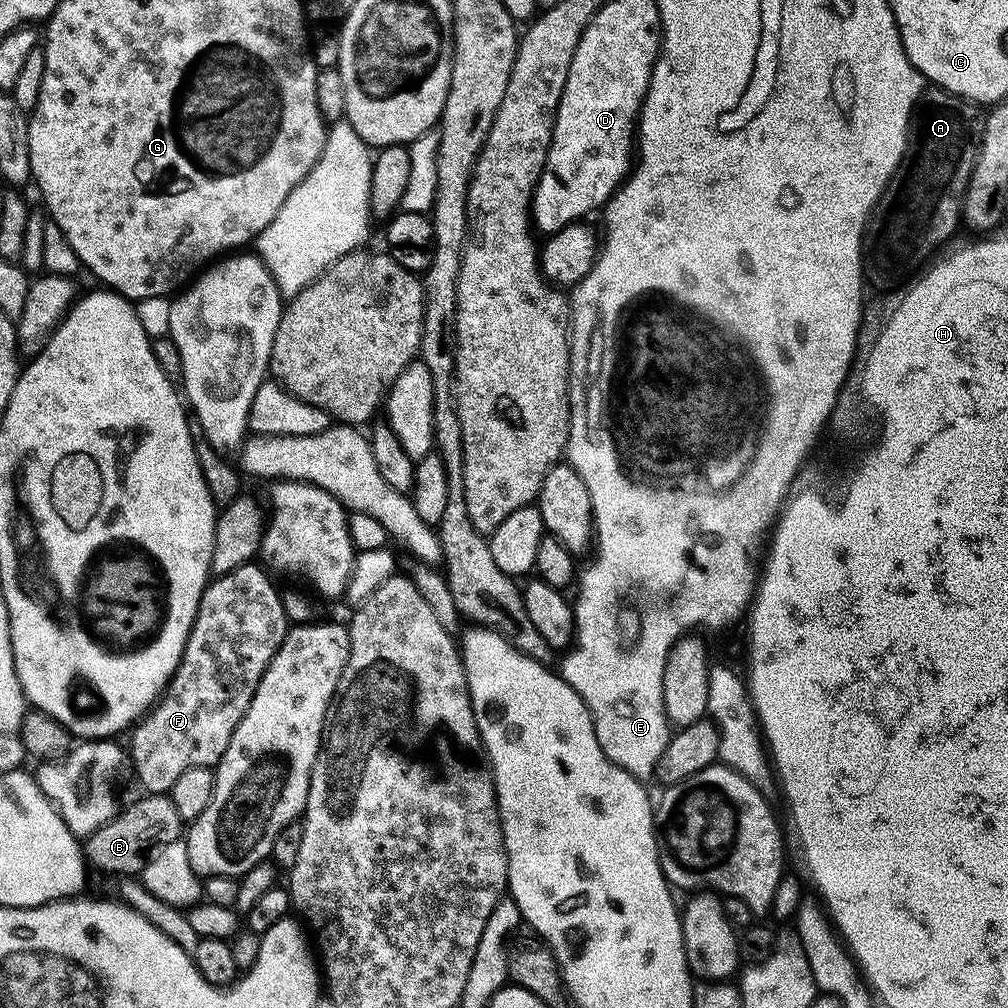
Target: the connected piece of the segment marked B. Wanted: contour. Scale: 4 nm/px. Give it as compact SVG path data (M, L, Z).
M141 795L141 800L133 802L129 808L121 807L114 819L106 822L94 834L83 841L84 859L93 869L100 872L113 872L116 876L139 877L144 868L144 861L152 849L166 842L181 839L186 832L186 821L180 817L171 795Z

